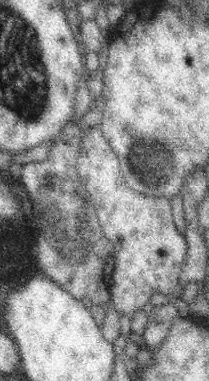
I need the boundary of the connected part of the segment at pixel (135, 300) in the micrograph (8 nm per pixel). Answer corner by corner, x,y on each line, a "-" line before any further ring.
100,125
90,127
88,133
83,135
80,156
77,157
76,172
80,177
80,182
84,183
87,201
94,207
105,237
114,247
115,267
112,269
109,282
111,282
111,301
116,311
129,318
136,309
142,309
146,303
150,302
152,293
158,291
158,293
170,297
172,289
176,289
179,284
184,263
188,259
188,244
184,234
174,224
169,200
161,196
135,193
128,187
124,175
121,175
119,160
107,141
104,140

